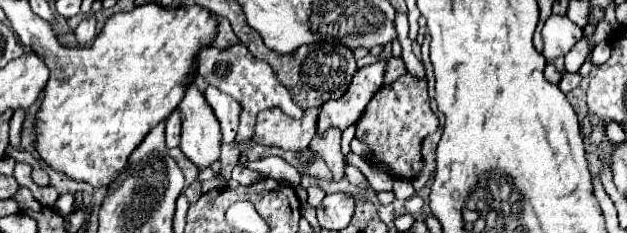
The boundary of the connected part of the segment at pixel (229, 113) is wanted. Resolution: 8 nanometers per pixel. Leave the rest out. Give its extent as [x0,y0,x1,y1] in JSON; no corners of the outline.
[205,87,241,143]

